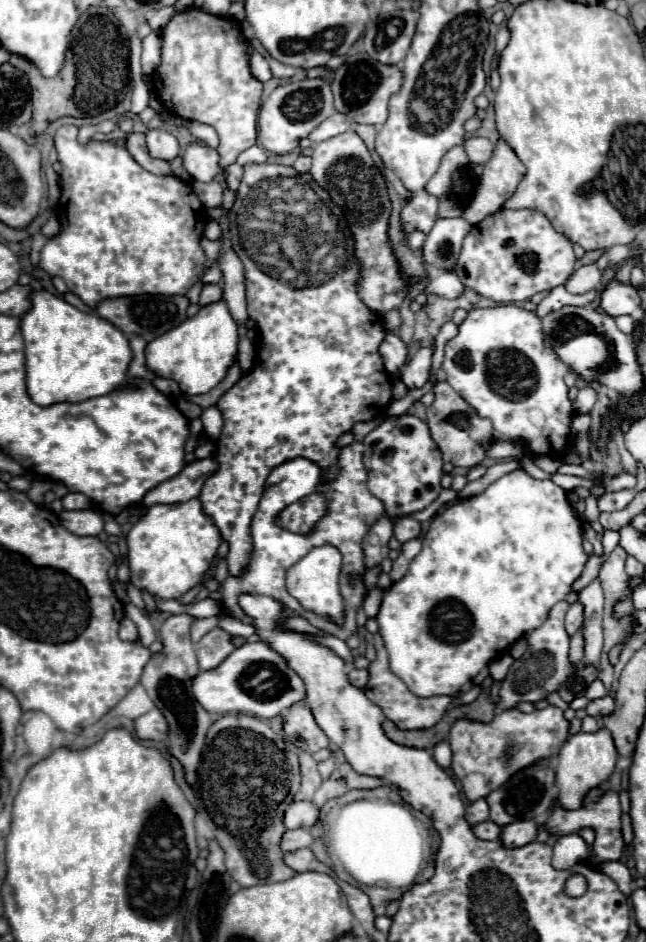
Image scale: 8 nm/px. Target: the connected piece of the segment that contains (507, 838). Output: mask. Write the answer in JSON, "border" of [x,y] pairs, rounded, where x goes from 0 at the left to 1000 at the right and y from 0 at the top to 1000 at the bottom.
{"border":[[[803,870],[803,873],[794,873],[791,877],[779,877],[776,894],[785,900],[813,898],[831,890],[831,881],[834,881],[834,875],[828,870]]]}

